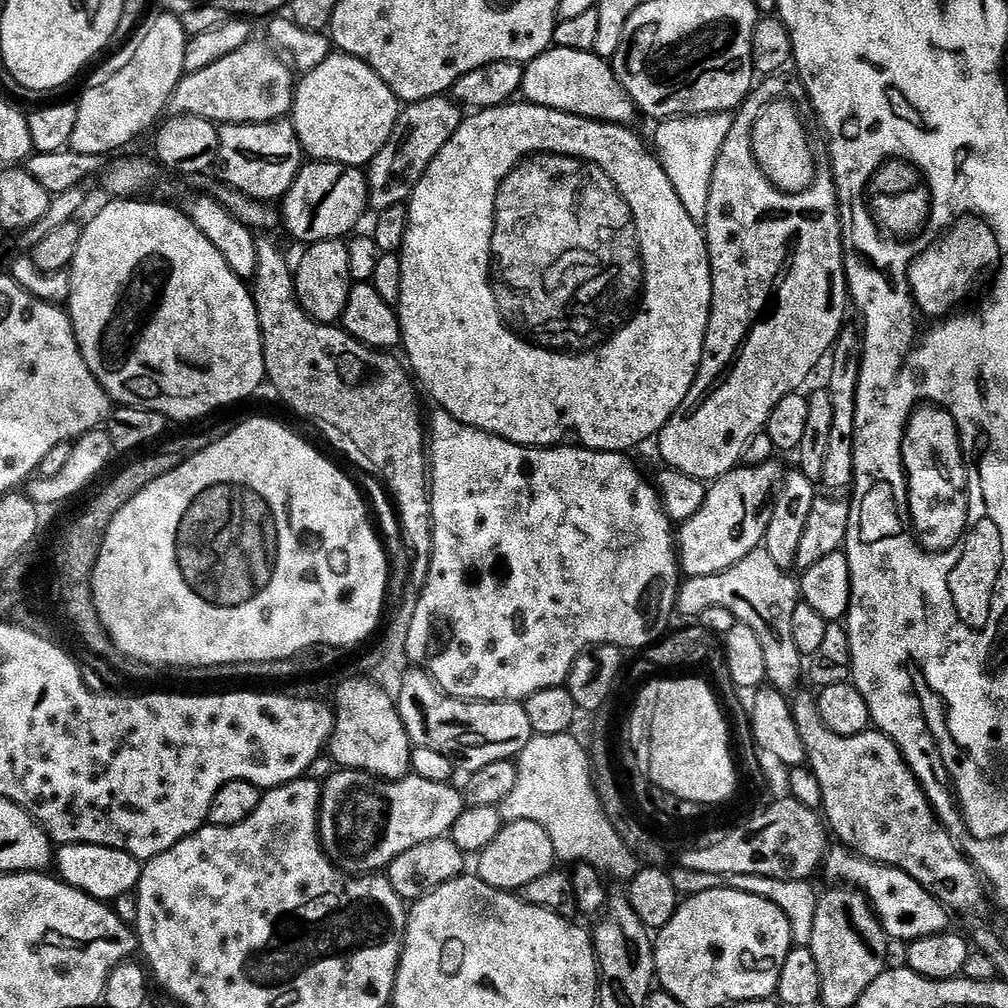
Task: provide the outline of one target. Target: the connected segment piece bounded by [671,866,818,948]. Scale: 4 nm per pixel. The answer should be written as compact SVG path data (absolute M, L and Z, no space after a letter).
M676 866L671 869L672 881L681 897L687 898L706 890L742 890L742 894L754 894L758 898L766 898L790 922L793 948L807 948L814 938L814 914L818 892L806 880L779 880L778 878L758 878L758 874L698 874L698 870L686 870Z

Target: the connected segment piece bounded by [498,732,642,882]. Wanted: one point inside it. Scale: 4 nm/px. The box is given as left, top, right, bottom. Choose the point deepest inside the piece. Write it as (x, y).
(555, 787)

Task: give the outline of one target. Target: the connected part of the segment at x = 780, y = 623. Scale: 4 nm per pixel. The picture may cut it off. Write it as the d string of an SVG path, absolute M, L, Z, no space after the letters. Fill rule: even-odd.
M761 546L724 572L687 577L676 593L676 612L698 618L702 610L710 610L710 606L730 610L738 624L745 624L754 630L762 646L762 655L766 657L767 683L779 692L792 694L801 687L800 676L802 680L802 657L798 646L794 646L793 633L794 606L802 599L801 585L788 575Z

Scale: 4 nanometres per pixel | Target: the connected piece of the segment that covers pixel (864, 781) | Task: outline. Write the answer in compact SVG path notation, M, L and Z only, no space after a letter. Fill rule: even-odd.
M803 692L795 697L797 700L791 701L792 713L798 726L798 734L802 734L802 746L808 755L807 767L818 778L818 786L822 786L822 816L831 835L835 839L837 836L840 839L837 841L856 855L872 860L875 864L885 864L902 870L924 888L938 890L940 903L953 913L982 911L984 892L986 896L985 881L967 856L960 851L948 829L940 823L937 809L932 807L928 795L924 793L924 787L908 768L908 763L900 753L900 747L879 730L869 730L853 736L834 734L822 722L817 697L813 693L811 696L810 693Z

